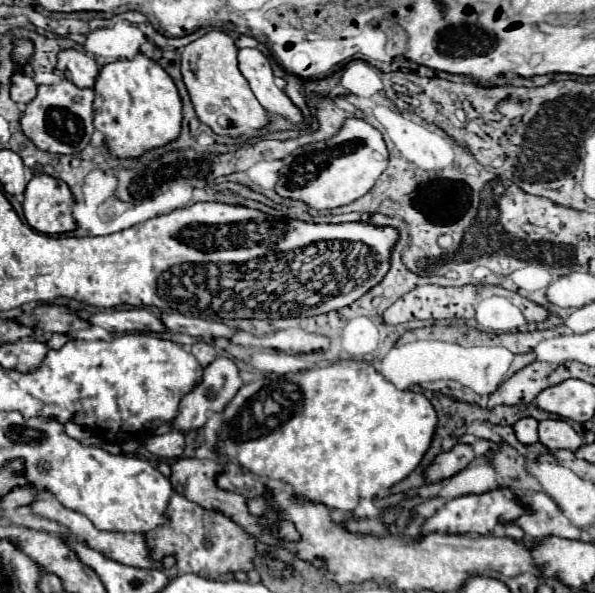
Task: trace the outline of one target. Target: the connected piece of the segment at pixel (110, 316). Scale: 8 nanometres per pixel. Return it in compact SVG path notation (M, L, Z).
M108 309L88 317L90 325L100 325L110 333L130 333L130 331L166 331L158 317L148 309Z

